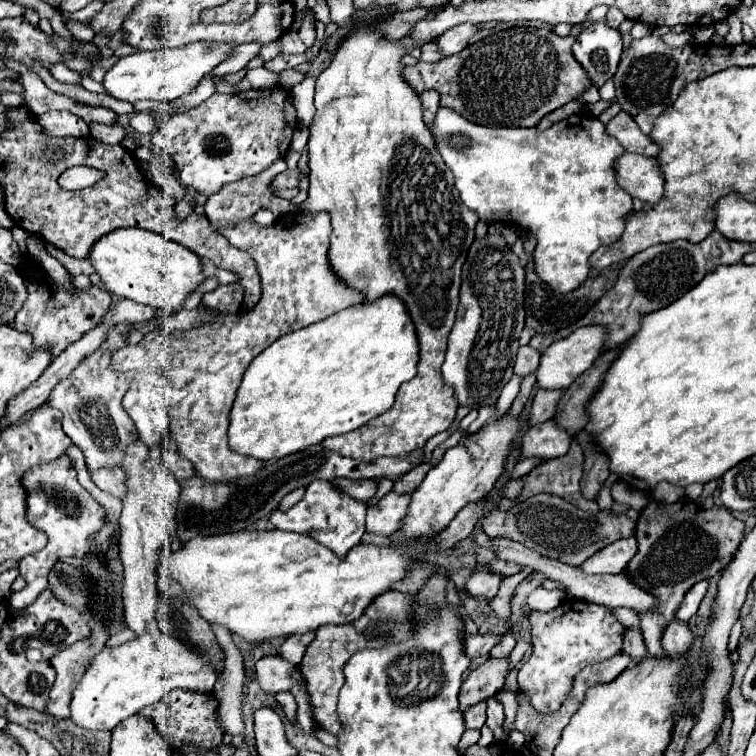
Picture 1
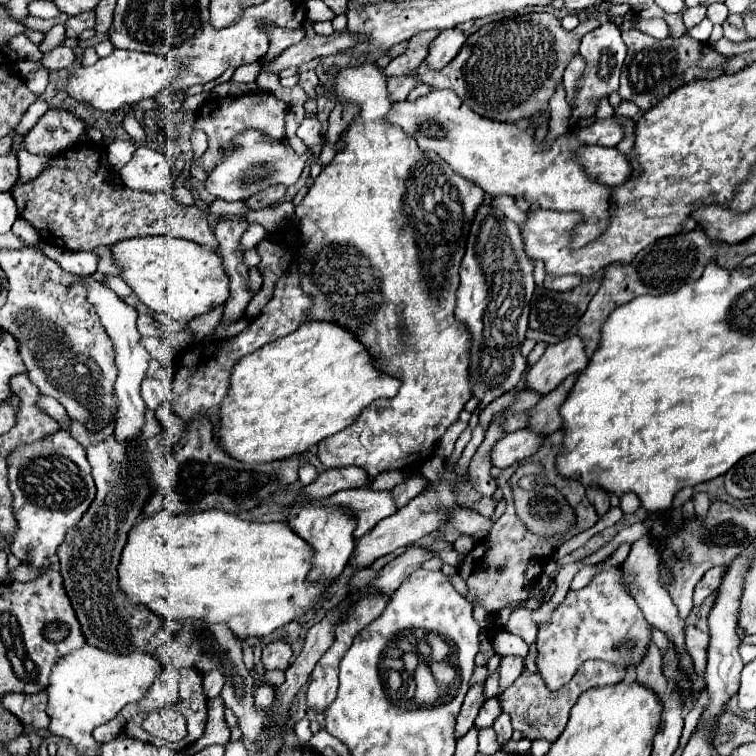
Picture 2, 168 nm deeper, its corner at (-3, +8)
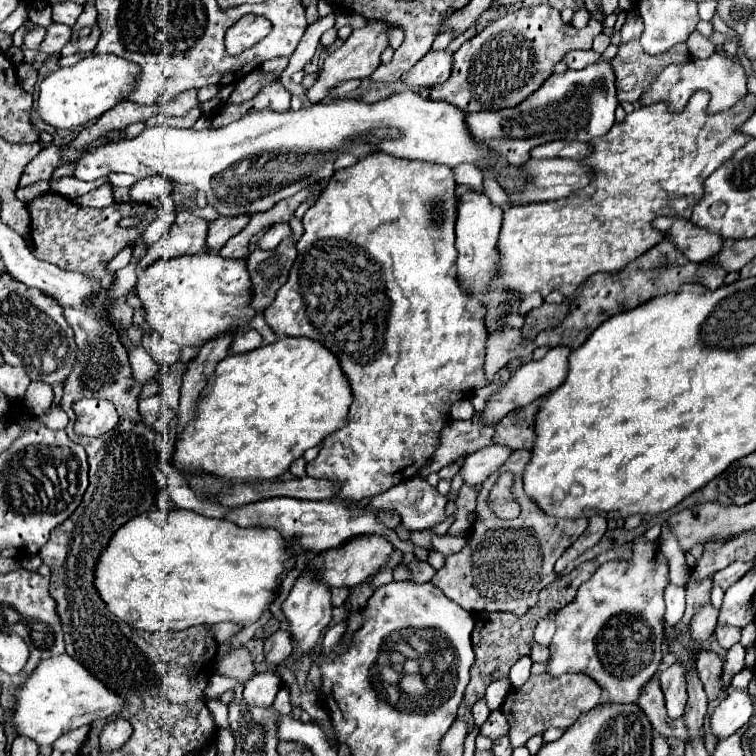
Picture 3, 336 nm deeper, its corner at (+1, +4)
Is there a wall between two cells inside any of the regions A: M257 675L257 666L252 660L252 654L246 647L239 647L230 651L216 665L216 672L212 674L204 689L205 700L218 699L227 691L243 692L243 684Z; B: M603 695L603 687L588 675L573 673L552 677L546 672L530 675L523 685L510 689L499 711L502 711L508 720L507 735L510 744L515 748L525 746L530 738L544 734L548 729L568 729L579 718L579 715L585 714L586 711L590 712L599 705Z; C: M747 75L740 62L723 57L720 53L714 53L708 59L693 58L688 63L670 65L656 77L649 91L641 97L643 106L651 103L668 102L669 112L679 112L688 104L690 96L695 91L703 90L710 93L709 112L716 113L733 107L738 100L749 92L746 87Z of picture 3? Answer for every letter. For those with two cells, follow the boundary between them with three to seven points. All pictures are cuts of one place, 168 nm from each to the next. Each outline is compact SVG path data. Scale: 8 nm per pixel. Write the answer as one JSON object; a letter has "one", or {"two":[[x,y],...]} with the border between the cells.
{"A":{"two":[[216,671],[226,674],[242,684]]},"B":"one","C":"one"}

